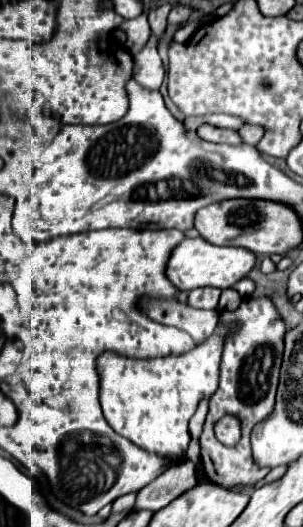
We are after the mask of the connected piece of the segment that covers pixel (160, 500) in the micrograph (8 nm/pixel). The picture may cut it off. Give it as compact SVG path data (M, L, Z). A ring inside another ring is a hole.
M181 461L169 467L157 479L153 479L147 487L141 487L137 491L135 509L159 511L167 507L171 501L175 501L175 497L193 489L193 485L197 485L195 465L191 461Z

